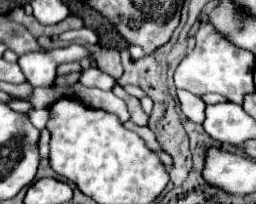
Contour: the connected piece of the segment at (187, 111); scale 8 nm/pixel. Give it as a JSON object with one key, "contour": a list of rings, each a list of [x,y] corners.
{"contour":[[[177,90],[177,98],[179,98],[179,104],[181,104],[181,112],[191,122],[201,124],[205,120],[205,114],[203,114],[205,112],[205,102],[199,96],[195,96],[195,94],[187,92],[187,90]]]}

